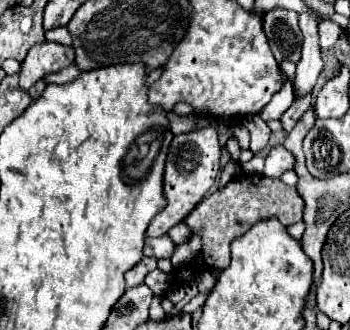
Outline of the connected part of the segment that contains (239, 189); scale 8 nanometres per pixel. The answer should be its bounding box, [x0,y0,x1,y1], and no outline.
[183,174,303,272]

